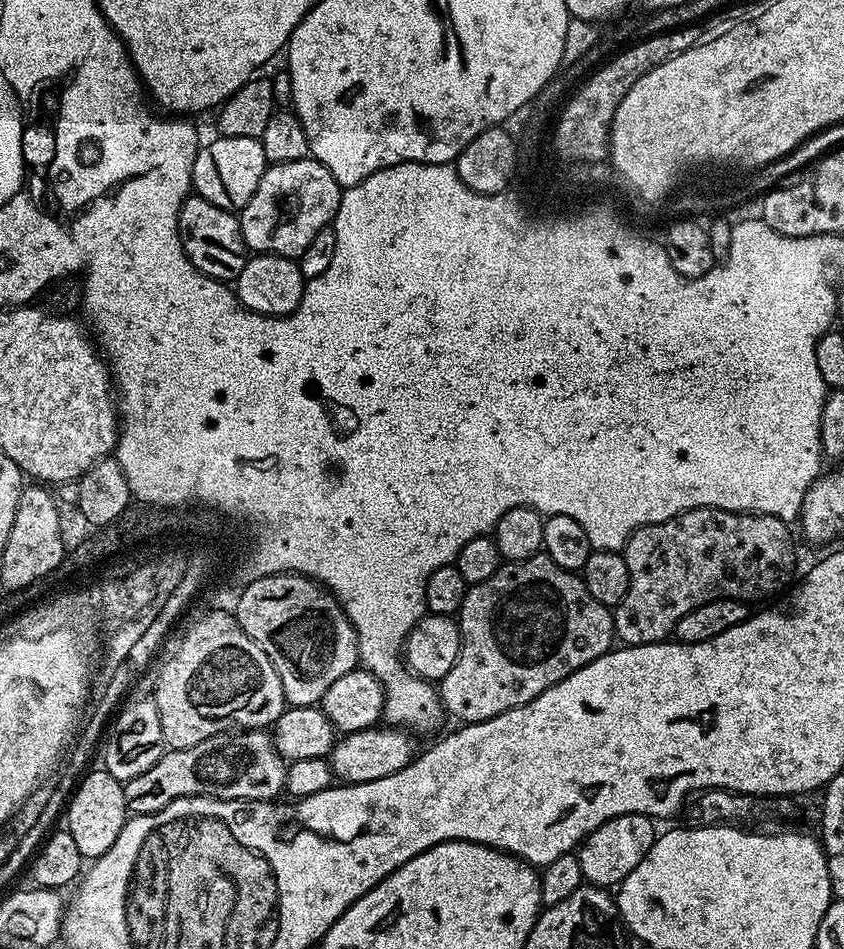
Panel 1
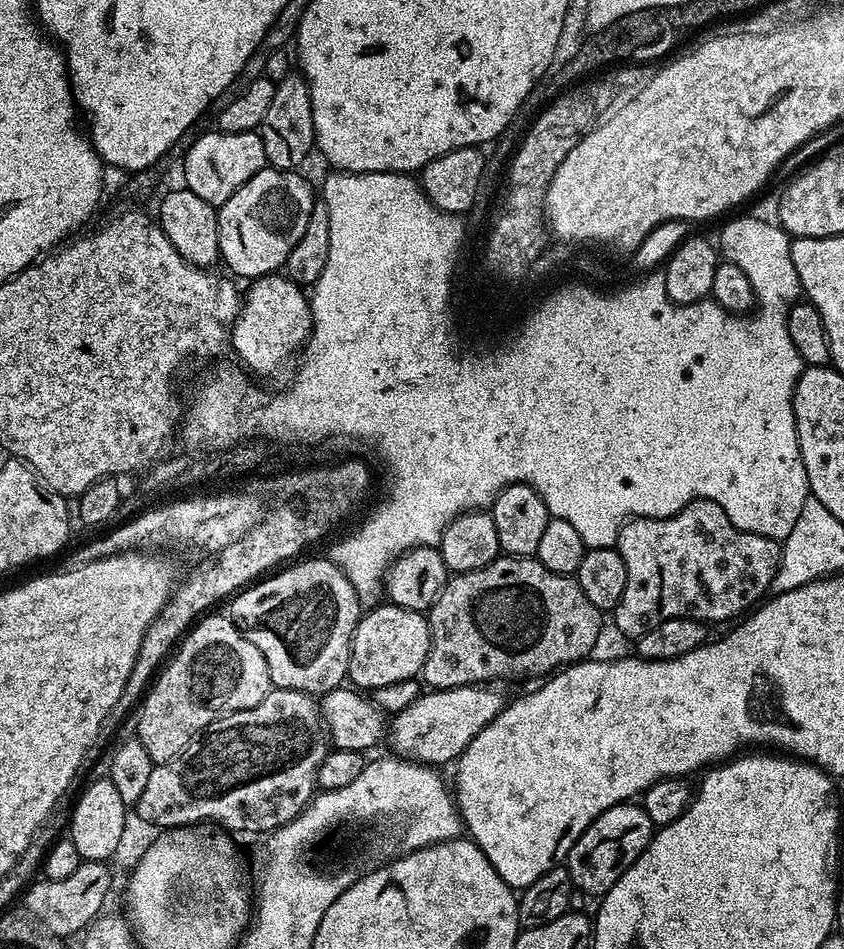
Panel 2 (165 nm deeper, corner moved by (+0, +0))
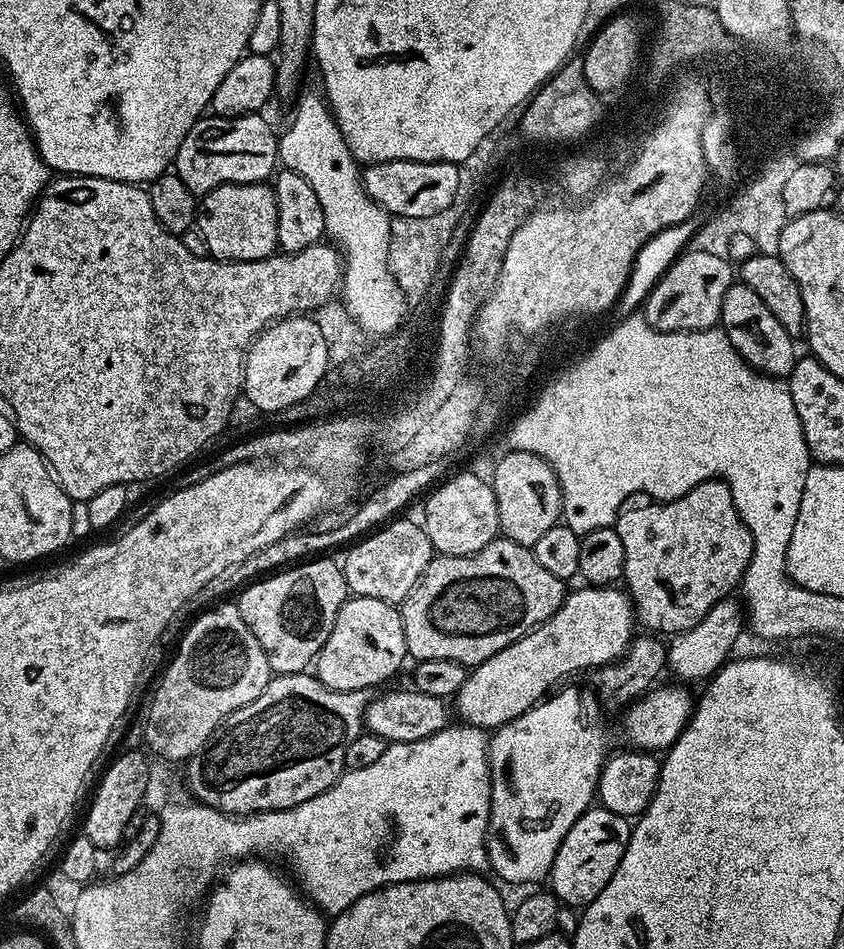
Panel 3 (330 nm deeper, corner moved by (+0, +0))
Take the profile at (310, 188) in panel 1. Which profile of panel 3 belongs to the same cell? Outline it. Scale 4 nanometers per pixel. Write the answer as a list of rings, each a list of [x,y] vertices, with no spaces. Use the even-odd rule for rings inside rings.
[[[264,182],[218,186],[212,192],[203,193],[199,201],[199,228],[209,257],[217,260],[265,260],[278,248],[276,193]]]

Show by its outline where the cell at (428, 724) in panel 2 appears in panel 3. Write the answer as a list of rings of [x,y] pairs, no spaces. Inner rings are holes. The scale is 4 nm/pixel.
[[[580,586],[577,592],[569,591],[562,606],[549,620],[542,622],[535,630],[518,638],[510,646],[498,650],[498,654],[486,658],[486,662],[471,669],[466,682],[462,684],[462,690],[458,690],[454,698],[455,715],[457,712],[461,716],[459,719],[473,728],[495,730],[509,724],[511,720],[526,714],[526,710],[545,699],[557,685],[564,682],[559,680],[566,679],[571,672],[587,673],[617,660],[634,639],[632,624],[634,628],[634,609],[623,587]]]

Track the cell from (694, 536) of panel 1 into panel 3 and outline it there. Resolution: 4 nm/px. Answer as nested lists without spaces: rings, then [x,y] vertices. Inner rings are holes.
[[[720,478],[702,482],[698,486],[694,486],[694,490],[682,494],[676,500],[644,503],[648,504],[640,504],[637,508],[632,508],[633,506],[625,507],[616,518],[614,527],[618,538],[622,538],[622,546],[626,553],[622,580],[626,585],[626,591],[632,602],[635,619],[638,621],[639,627],[640,624],[644,627],[641,629],[647,630],[652,634],[664,634],[660,632],[668,632],[667,634],[685,632],[686,630],[690,630],[690,626],[698,626],[698,622],[702,622],[702,618],[706,618],[706,614],[710,611],[710,606],[729,599],[739,589],[740,582],[744,579],[744,572],[748,569],[748,563],[752,557],[752,535],[742,522],[738,510],[734,507],[734,498],[730,494],[728,485]]]

